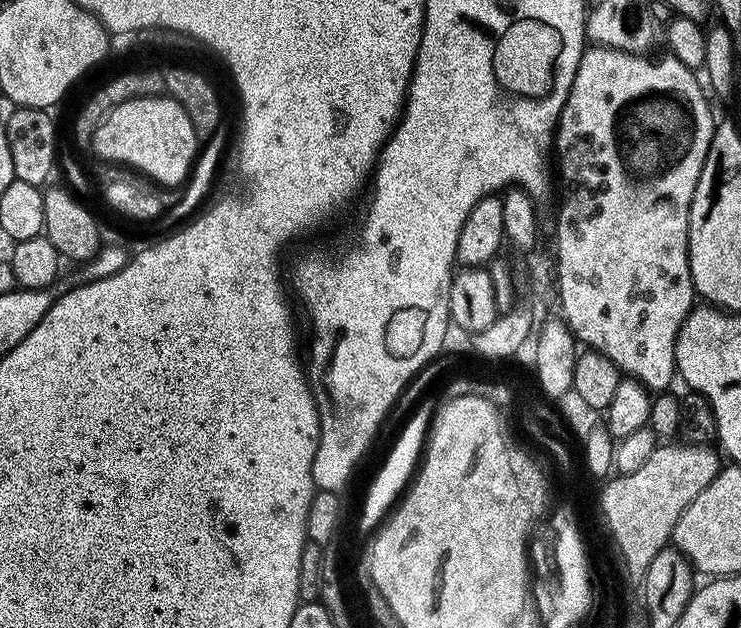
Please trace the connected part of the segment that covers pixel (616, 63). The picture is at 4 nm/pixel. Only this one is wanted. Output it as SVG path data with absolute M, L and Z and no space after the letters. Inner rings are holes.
M588 46L584 49L574 74L574 82L570 86L570 94L560 112L560 121L556 123L554 156L555 159L556 156L560 159L560 176L568 187L568 197L560 204L554 249L559 261L560 304L565 312L562 320L568 331L581 345L610 358L610 362L614 362L614 366L618 366L625 377L640 381L649 390L668 390L673 387L672 376L674 380L677 375L676 335L694 307L694 289L688 261L688 215L690 202L694 198L694 186L698 186L700 171L710 150L714 119L712 120L712 108L704 97L705 85L696 81L697 73L693 69L678 62L678 58L671 54L664 54L661 60L647 60L648 58L644 54L624 52L615 46Z

